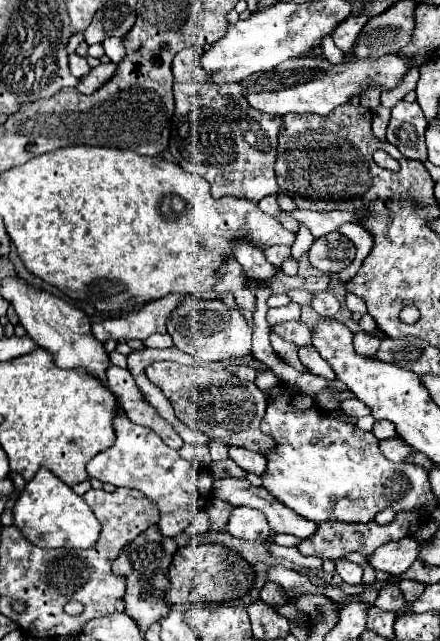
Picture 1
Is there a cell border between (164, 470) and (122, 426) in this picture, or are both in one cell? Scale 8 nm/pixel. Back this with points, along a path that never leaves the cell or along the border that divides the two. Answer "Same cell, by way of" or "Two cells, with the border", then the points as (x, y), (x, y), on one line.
Same cell, by way of (150, 462), (130, 442)

